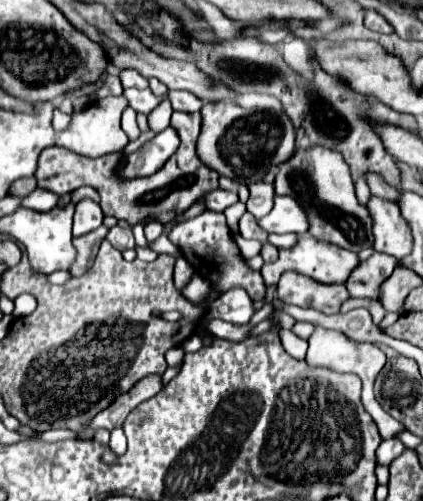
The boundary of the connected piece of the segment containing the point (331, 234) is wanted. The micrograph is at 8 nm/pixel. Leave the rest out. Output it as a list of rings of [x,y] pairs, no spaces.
[[[319,146],[297,150],[285,164],[279,164],[279,172],[275,178],[275,194],[293,196],[301,204],[309,220],[311,236],[327,240],[351,252],[359,252],[363,248],[373,246],[369,212],[357,200],[349,166],[345,164],[339,152]]]

